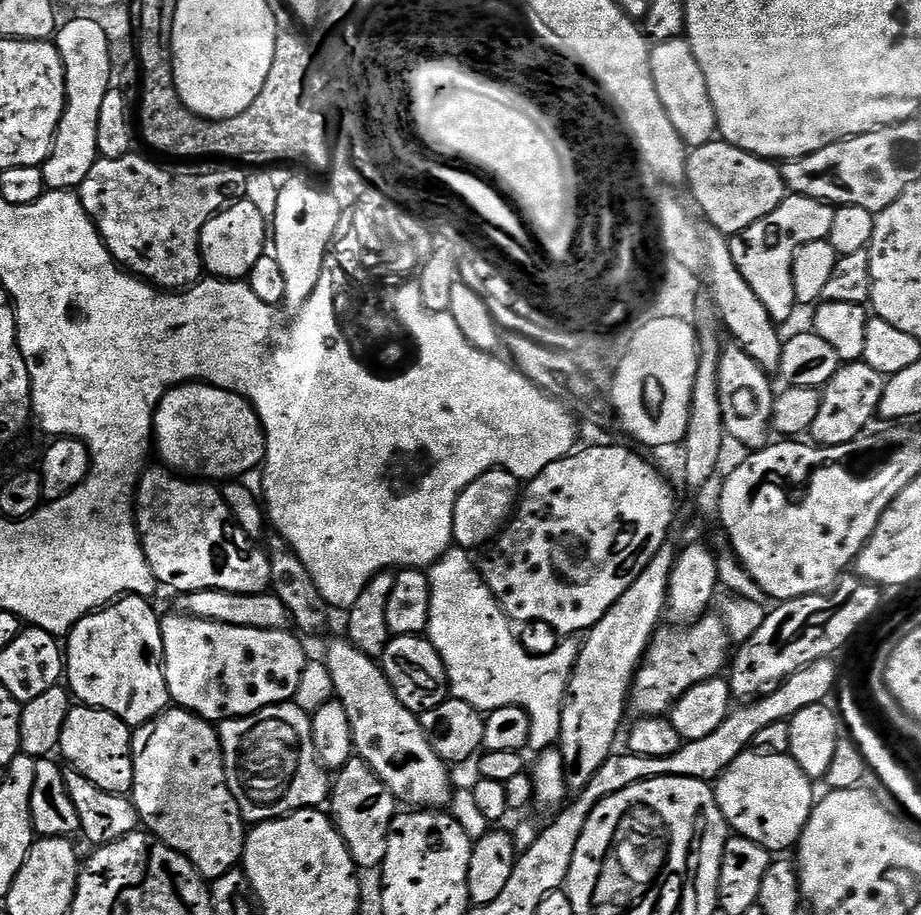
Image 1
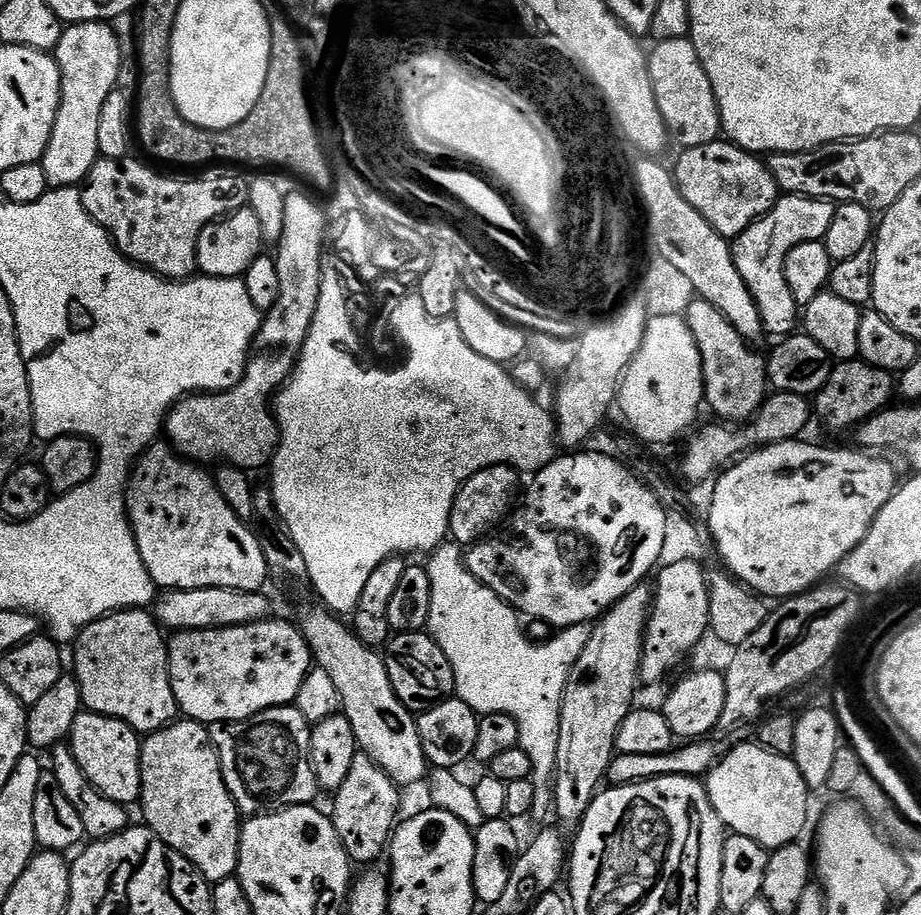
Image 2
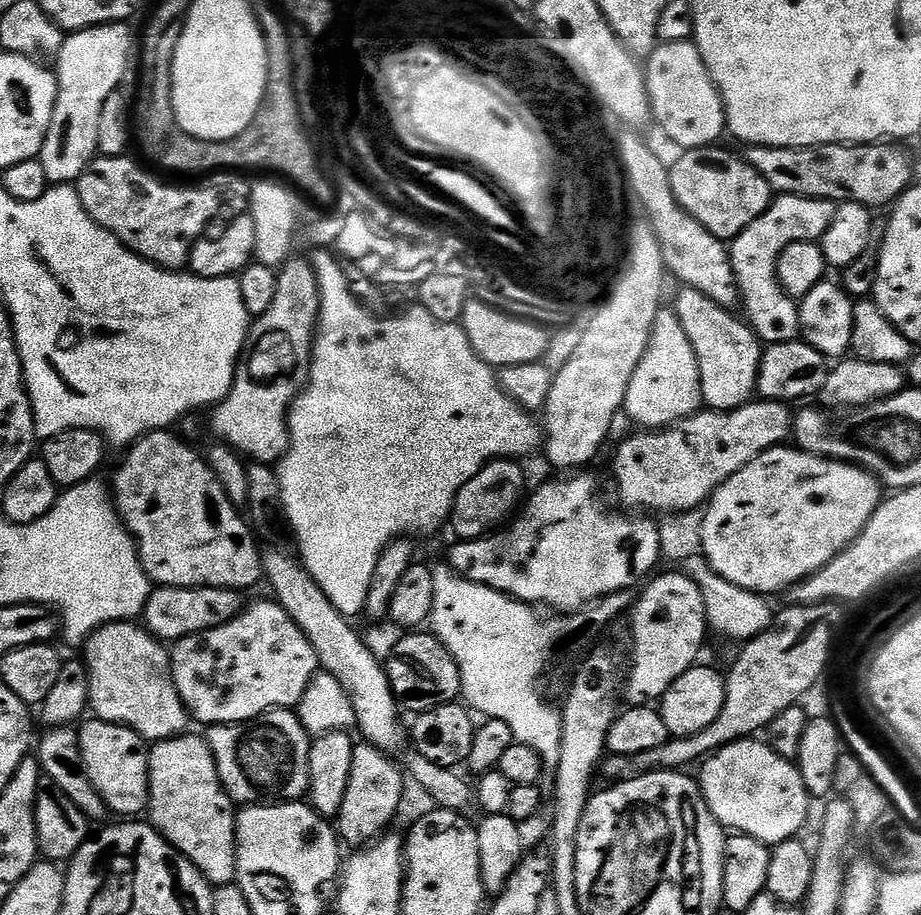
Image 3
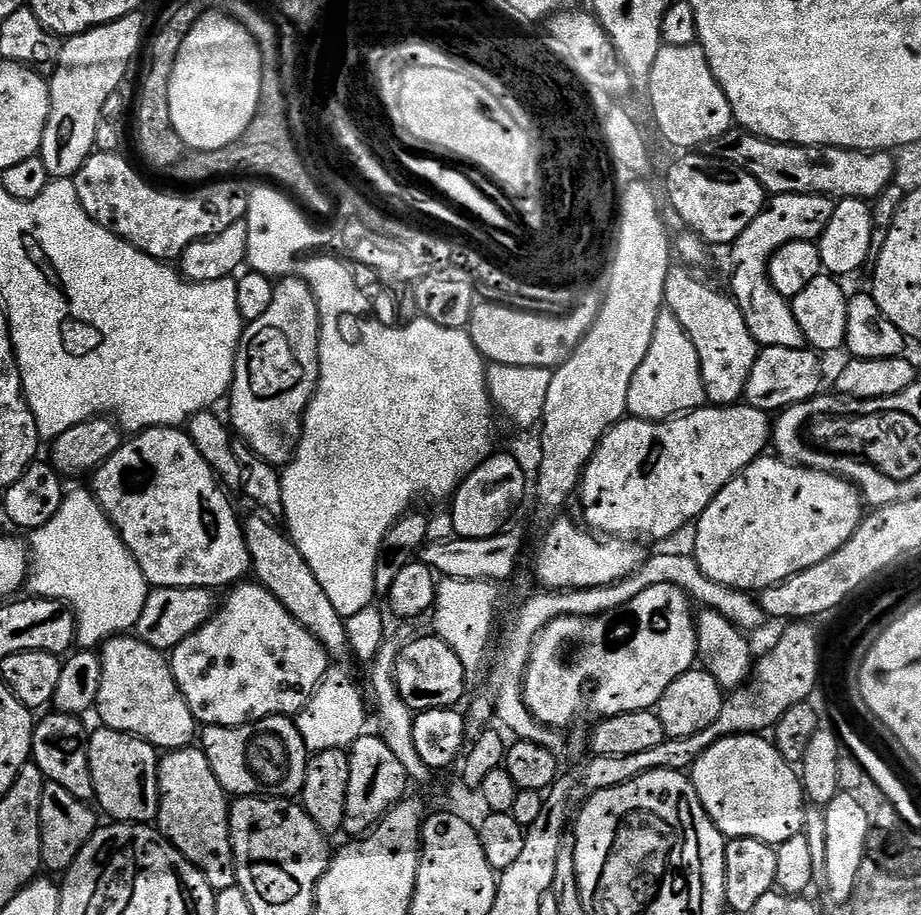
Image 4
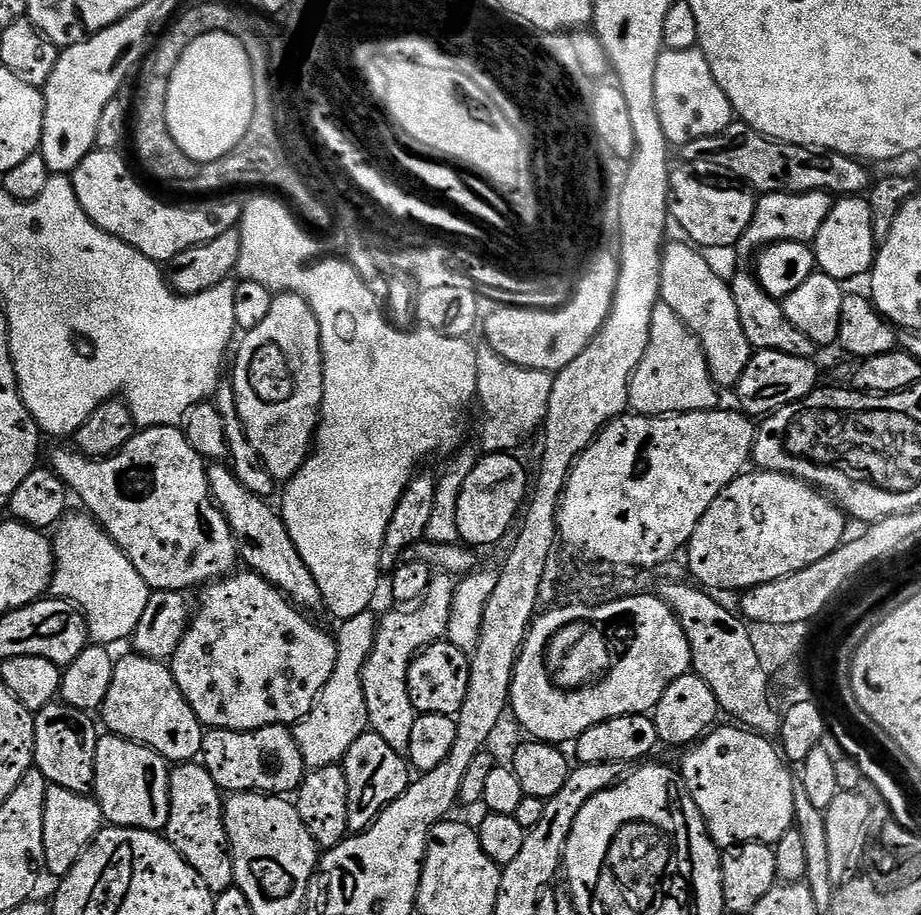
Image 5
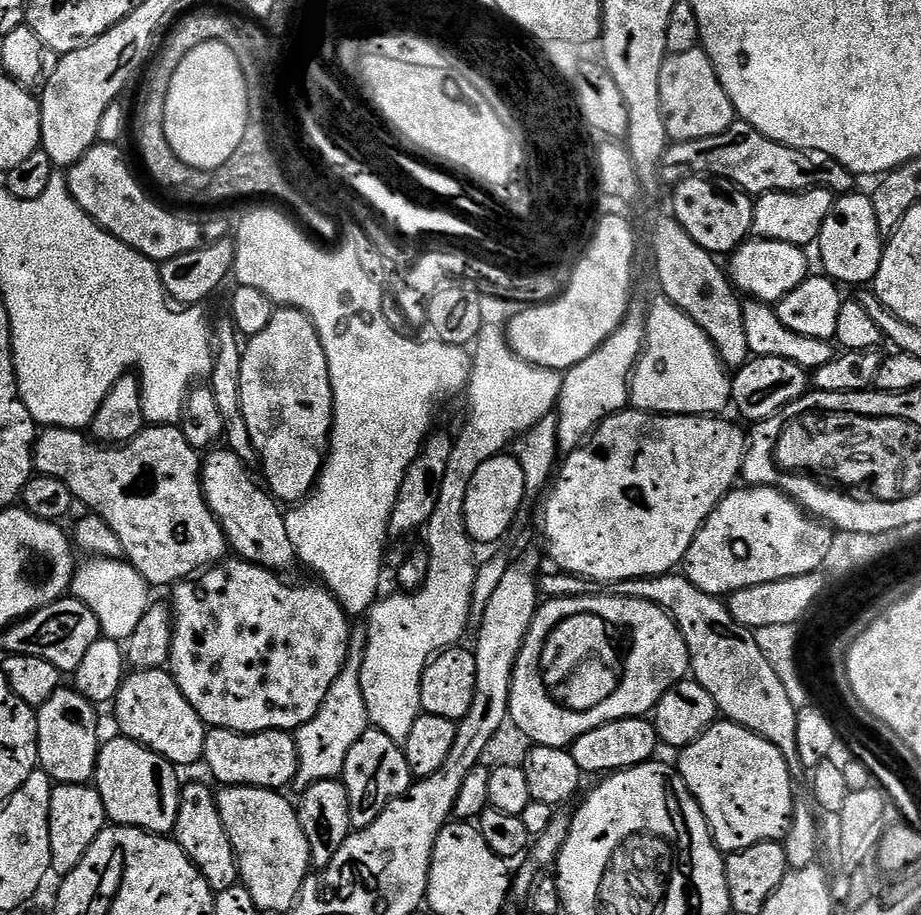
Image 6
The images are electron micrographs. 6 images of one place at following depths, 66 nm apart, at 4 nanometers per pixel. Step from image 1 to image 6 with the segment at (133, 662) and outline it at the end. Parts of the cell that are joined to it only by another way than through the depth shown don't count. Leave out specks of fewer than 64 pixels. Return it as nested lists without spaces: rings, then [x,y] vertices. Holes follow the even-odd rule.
[[[142,668],[127,673],[114,701],[119,735],[146,745],[152,752],[177,766],[200,764],[204,754],[204,719],[186,702],[171,671]]]

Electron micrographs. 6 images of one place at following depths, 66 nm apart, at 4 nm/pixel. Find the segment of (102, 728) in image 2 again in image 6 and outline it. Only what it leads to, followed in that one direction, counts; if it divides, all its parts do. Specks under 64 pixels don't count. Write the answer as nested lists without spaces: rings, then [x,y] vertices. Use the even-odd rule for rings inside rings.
[[[119,734],[113,736],[113,740],[105,739],[101,743],[94,777],[94,787],[98,790],[98,794],[102,794],[102,806],[106,806],[109,821],[113,825],[125,828],[141,828],[143,832],[175,833],[182,787],[182,780],[176,777],[177,765],[162,758],[157,752],[150,751],[144,744],[134,742]]]

